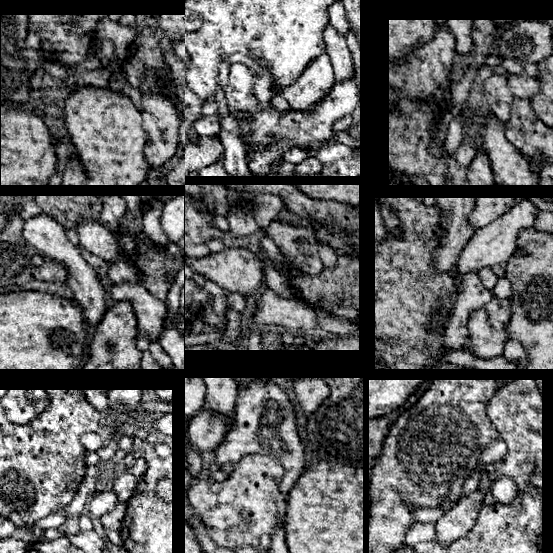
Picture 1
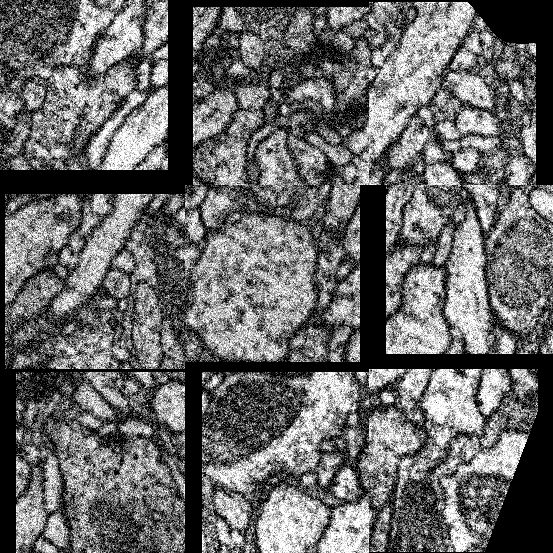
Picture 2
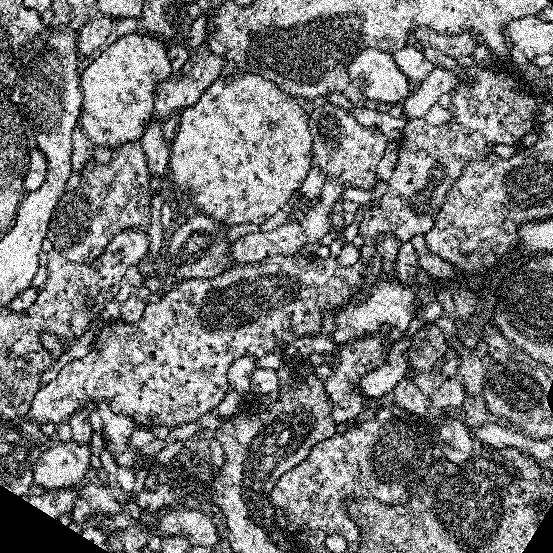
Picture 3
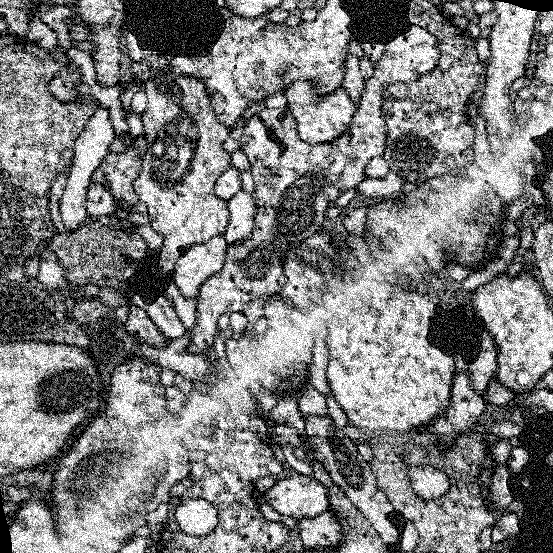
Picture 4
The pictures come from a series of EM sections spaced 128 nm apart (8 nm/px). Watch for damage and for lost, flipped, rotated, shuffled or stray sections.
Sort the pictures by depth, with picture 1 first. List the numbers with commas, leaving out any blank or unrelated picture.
1, 4, 3, 2

